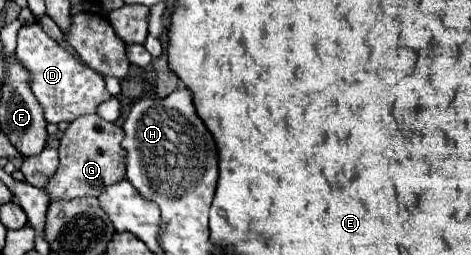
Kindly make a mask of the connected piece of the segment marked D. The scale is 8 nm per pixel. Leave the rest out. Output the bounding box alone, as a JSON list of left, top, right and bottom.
[16,24,110,124]

